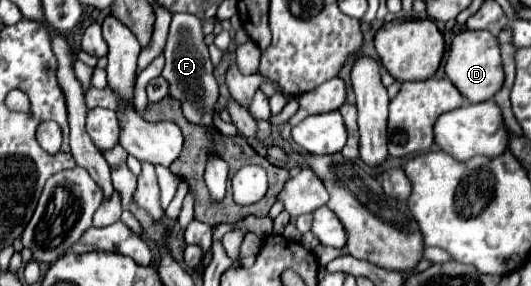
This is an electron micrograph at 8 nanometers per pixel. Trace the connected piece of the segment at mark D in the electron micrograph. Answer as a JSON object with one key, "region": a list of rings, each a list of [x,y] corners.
{"region":[[[462,31],[452,39],[450,57],[446,61],[446,77],[458,87],[468,103],[492,99],[504,87],[504,67],[500,59],[498,39],[490,31]]]}

